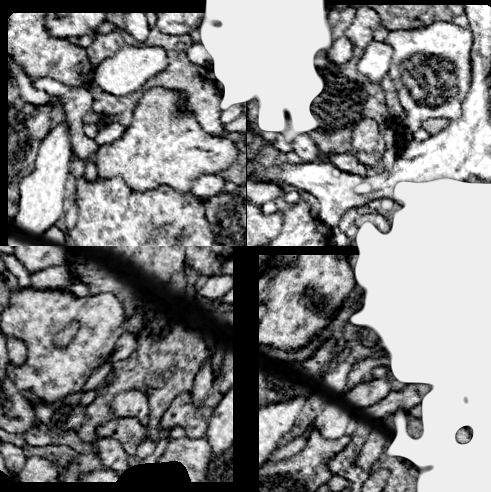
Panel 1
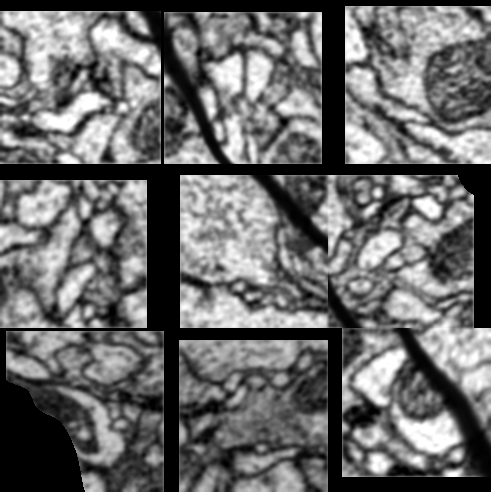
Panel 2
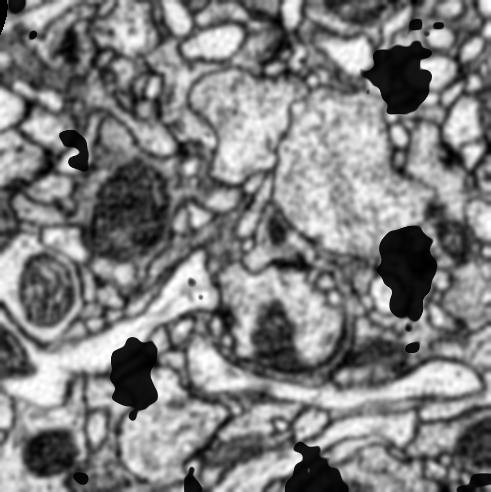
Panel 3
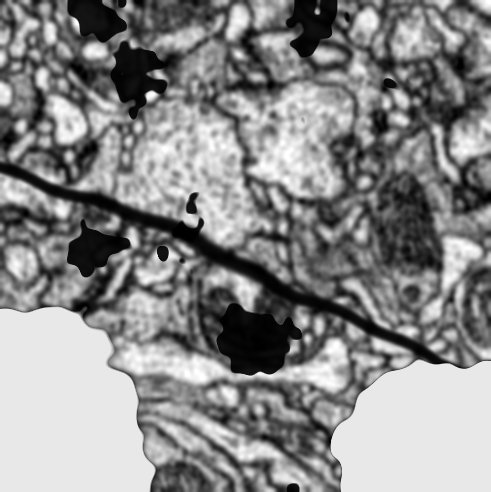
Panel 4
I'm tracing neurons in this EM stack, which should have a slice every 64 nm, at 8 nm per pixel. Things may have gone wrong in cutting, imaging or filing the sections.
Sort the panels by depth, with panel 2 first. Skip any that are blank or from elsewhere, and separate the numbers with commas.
2, 4, 3, 1

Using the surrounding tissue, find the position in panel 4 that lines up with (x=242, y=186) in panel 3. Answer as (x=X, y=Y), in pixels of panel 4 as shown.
(x=298, y=201)

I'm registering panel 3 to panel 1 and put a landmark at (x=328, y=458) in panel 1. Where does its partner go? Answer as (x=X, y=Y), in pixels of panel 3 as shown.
(x=422, y=447)

